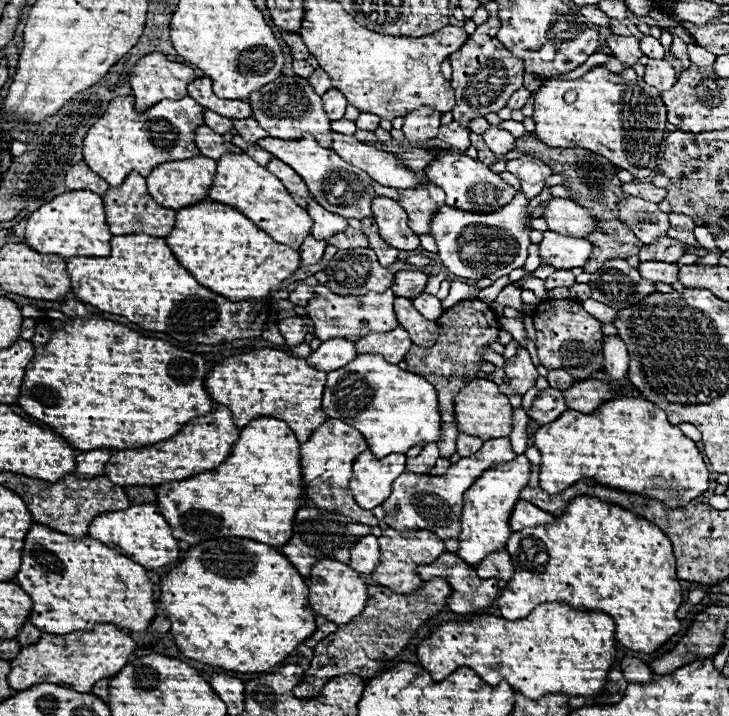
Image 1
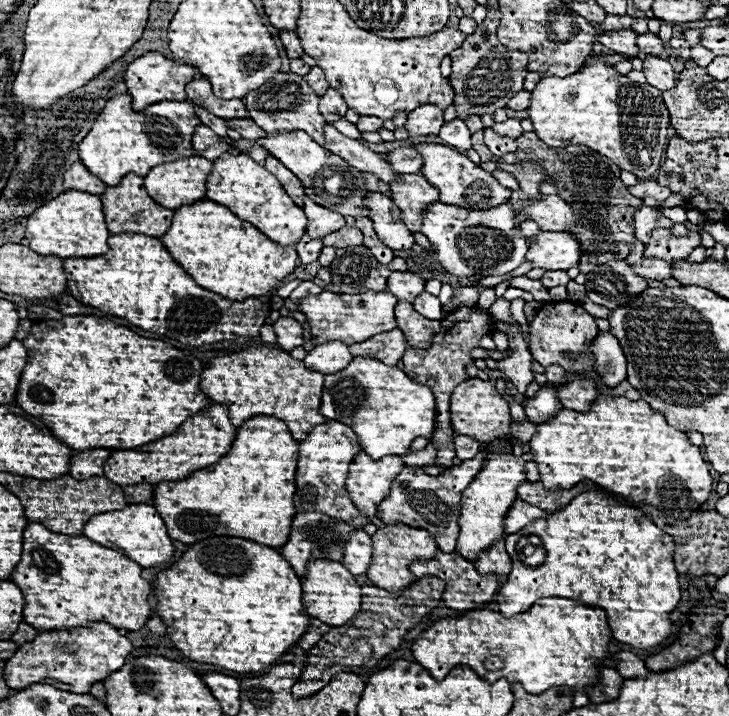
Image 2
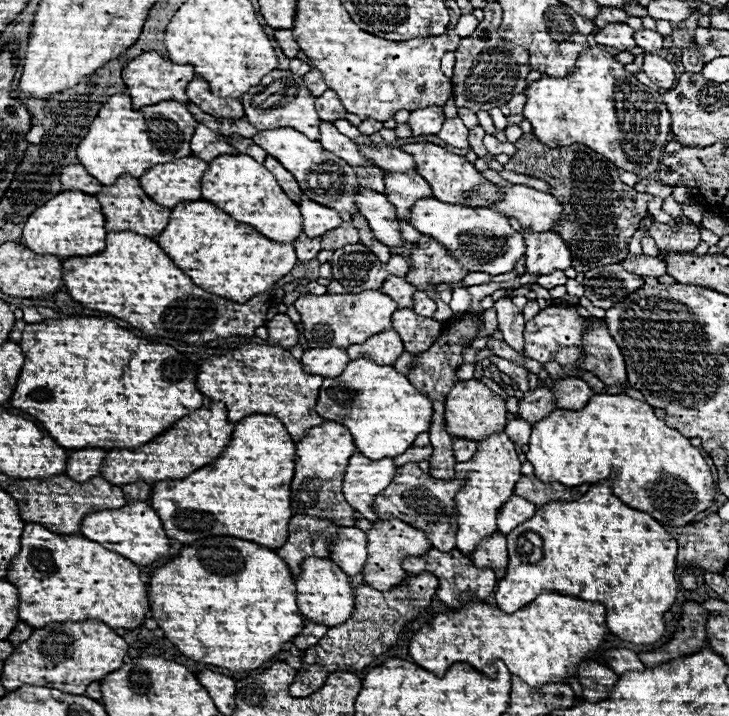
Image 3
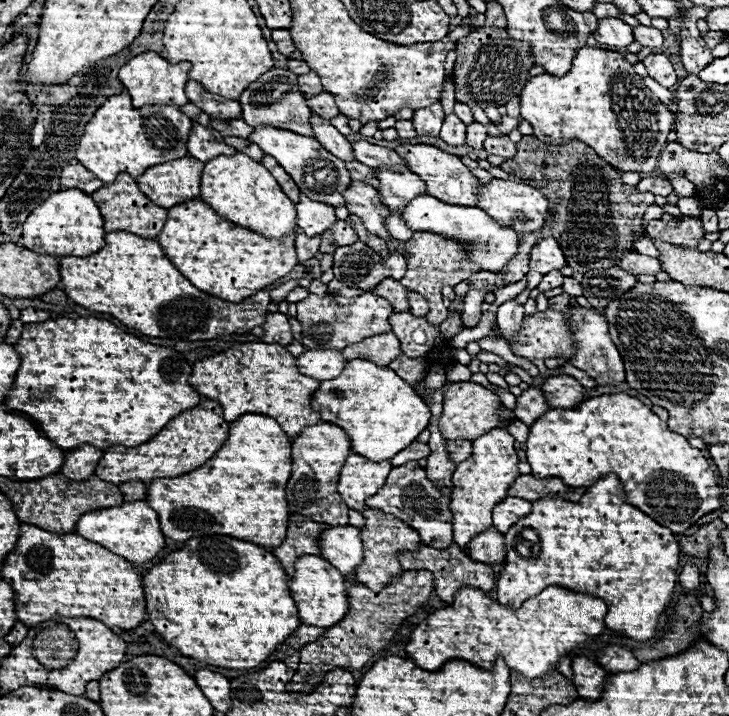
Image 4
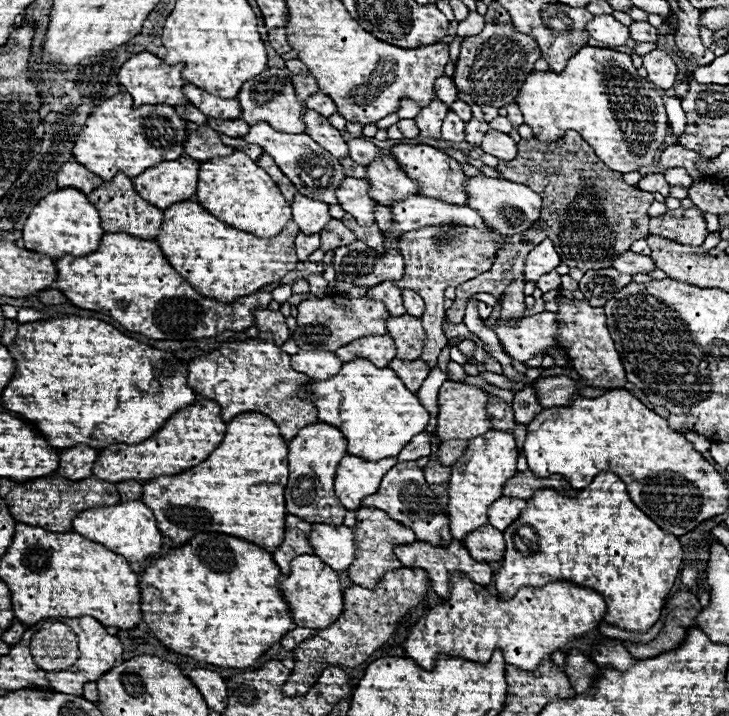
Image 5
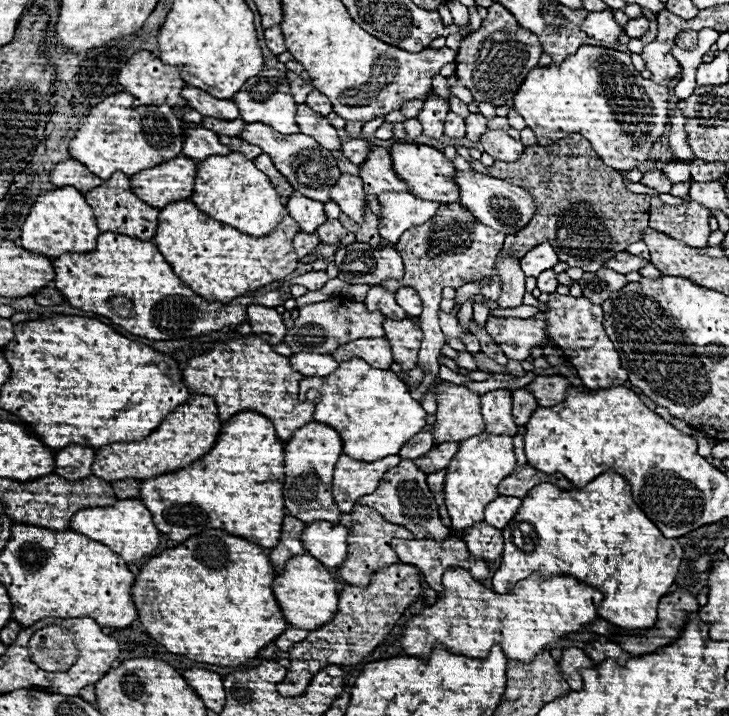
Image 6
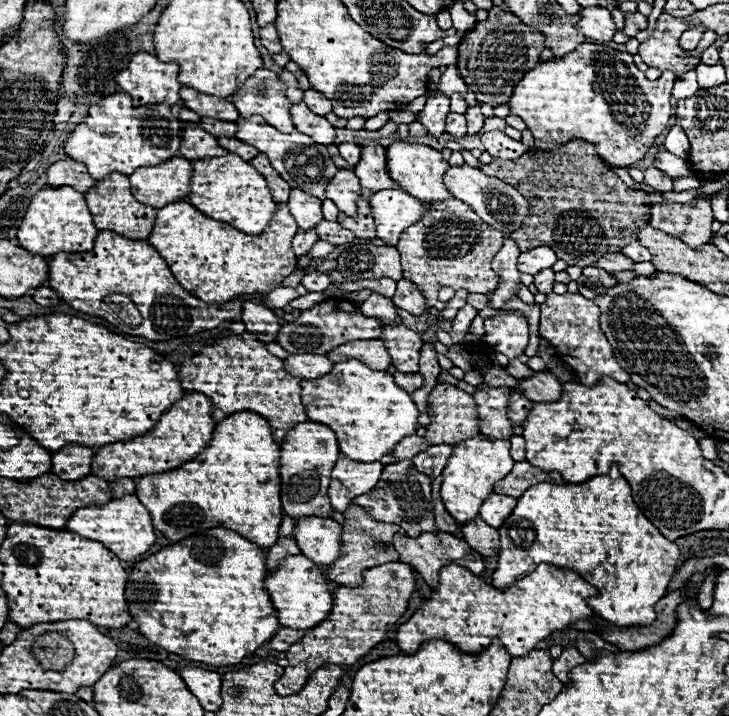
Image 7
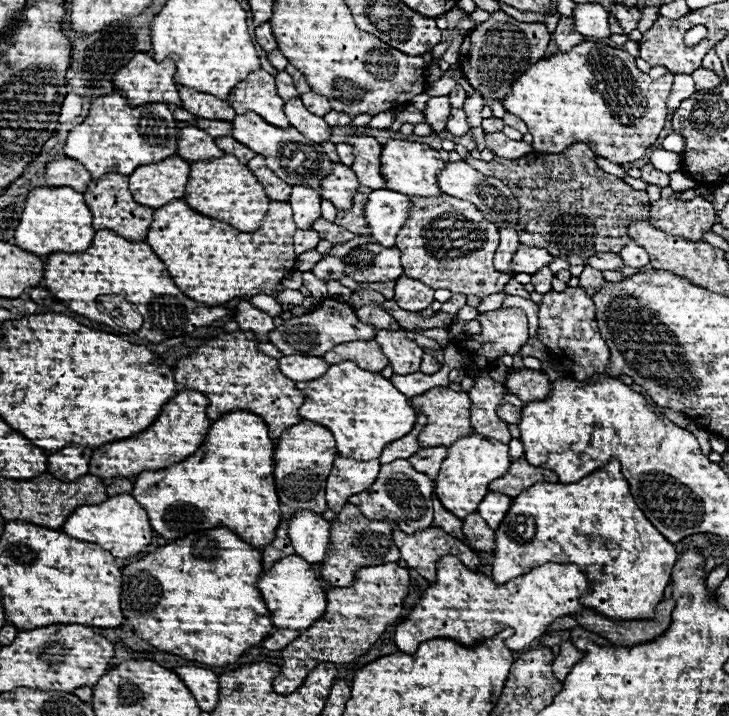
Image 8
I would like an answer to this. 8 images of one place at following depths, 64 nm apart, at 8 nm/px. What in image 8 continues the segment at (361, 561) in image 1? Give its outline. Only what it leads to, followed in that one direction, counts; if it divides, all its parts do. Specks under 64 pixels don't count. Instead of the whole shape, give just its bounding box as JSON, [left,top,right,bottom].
[288,510,330,564]

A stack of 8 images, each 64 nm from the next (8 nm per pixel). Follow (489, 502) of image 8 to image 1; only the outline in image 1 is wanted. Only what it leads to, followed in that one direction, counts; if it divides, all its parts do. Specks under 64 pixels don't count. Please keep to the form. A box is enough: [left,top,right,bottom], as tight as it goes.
[510,500,554,532]

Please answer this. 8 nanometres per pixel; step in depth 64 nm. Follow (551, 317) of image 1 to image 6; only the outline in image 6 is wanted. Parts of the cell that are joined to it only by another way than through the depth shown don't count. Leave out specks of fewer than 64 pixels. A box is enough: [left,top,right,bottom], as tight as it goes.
[486,312,550,360]

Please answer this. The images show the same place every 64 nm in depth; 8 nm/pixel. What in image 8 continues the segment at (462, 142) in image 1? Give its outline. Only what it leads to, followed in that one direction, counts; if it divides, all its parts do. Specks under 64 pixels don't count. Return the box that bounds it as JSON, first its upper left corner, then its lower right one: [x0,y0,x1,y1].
[446,110,470,136]

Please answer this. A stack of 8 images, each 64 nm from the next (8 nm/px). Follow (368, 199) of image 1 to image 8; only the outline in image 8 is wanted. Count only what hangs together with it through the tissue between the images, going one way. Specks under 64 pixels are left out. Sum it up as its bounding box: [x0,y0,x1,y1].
[232,114,332,192]

